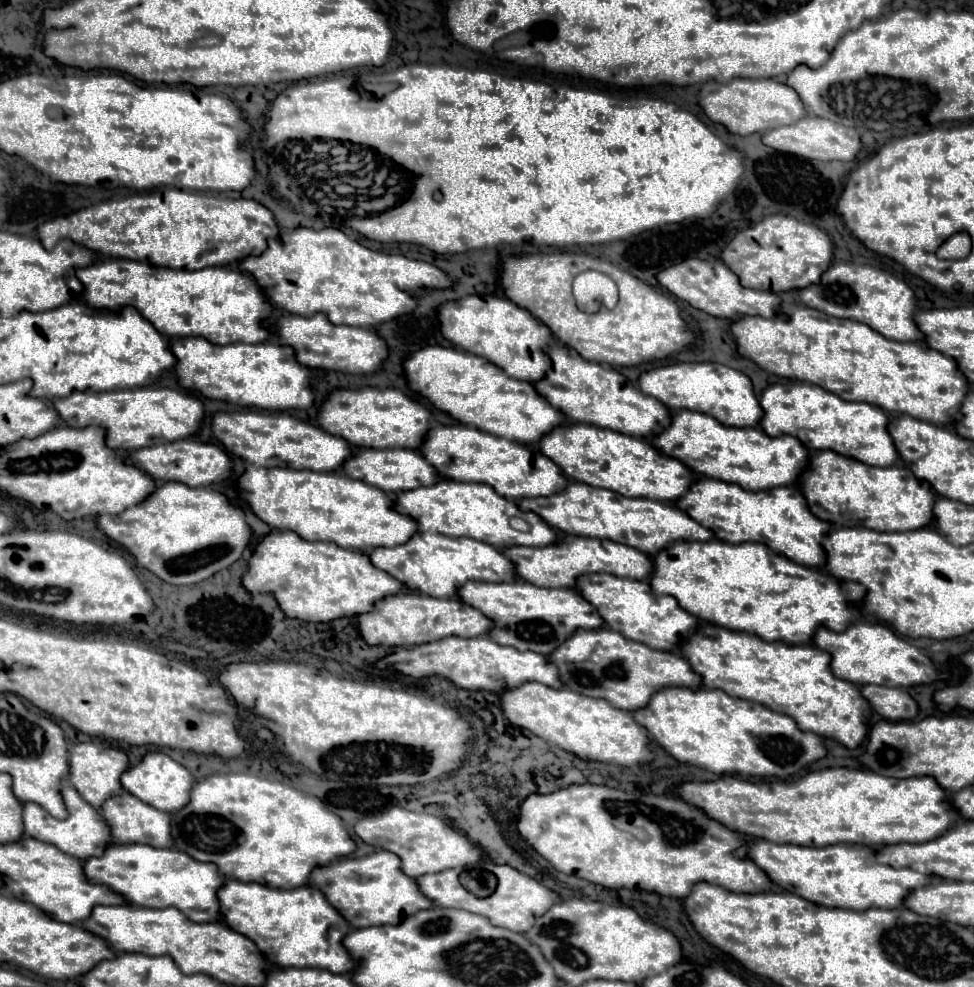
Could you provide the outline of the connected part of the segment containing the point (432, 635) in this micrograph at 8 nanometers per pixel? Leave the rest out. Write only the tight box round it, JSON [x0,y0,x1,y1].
[359,593,493,647]

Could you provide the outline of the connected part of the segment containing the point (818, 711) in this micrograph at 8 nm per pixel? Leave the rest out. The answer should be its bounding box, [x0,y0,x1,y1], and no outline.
[681,623,869,749]

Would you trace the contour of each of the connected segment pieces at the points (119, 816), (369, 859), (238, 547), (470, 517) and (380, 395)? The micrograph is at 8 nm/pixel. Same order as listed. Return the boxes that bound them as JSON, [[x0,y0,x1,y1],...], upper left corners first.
[[101,791,175,847],[311,851,433,927],[99,483,253,585],[395,481,559,549],[319,389,431,449]]

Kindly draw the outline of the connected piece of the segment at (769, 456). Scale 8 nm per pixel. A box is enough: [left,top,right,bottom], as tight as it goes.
[651,411,809,491]

